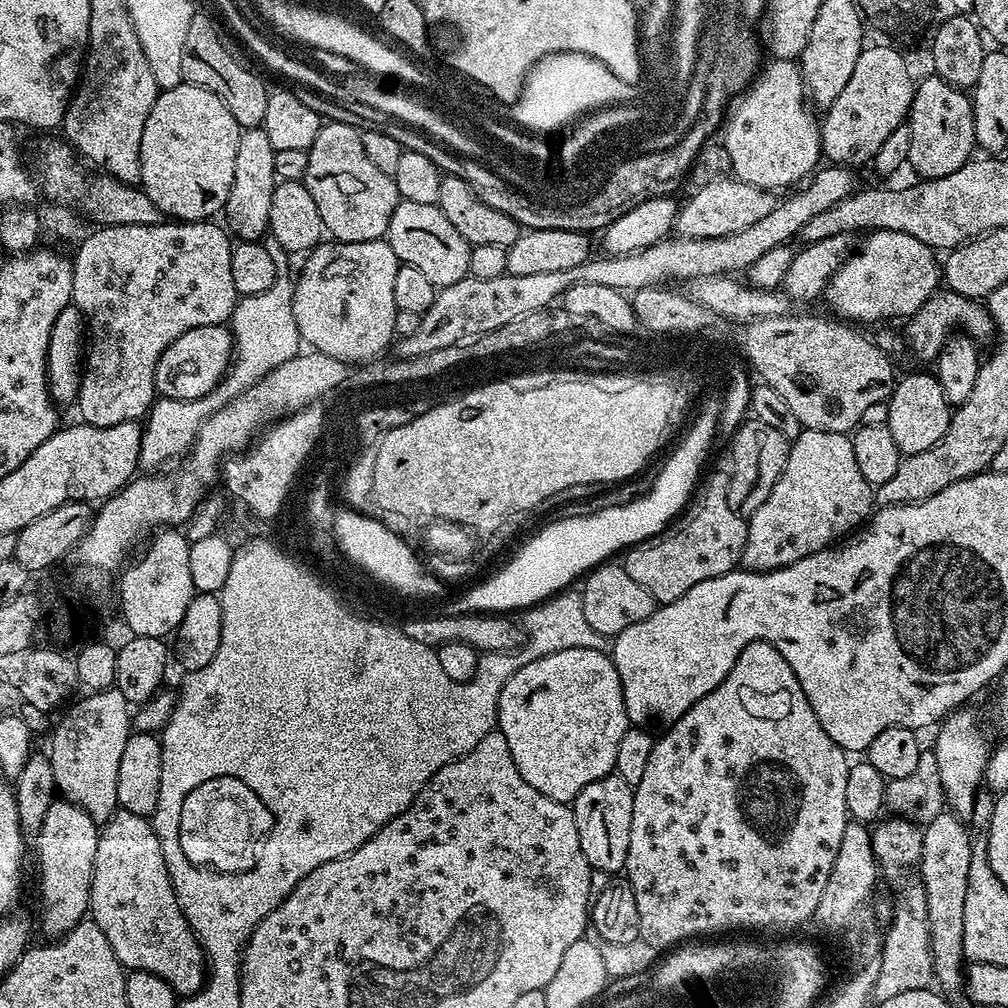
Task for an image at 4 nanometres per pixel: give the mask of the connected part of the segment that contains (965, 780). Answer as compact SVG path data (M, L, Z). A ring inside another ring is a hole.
M961 706L948 713L935 729L934 749L938 758L938 771L944 787L945 805L964 822L970 821L976 808L976 791L982 788L984 771L994 744L988 741L984 728L980 725L980 716L972 706Z

